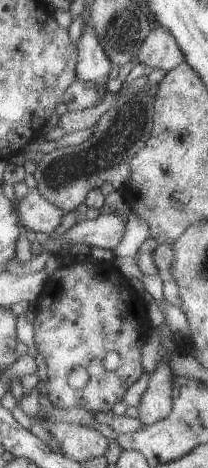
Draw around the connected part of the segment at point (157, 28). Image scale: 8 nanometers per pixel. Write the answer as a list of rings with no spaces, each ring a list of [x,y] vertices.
[[[155,23],[153,31],[142,41],[138,61],[154,70],[168,72],[183,63],[184,55],[173,34],[161,24]]]

